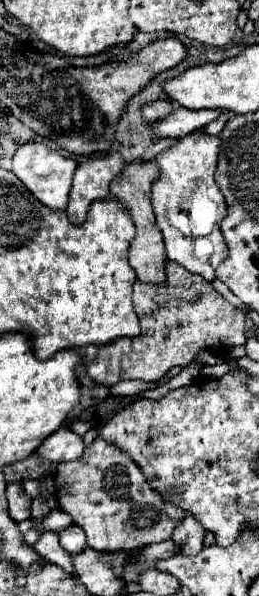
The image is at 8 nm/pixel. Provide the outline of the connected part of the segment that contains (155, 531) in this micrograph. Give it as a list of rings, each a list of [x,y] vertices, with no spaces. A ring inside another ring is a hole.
[[[100,437],[78,461],[60,463],[54,483],[60,509],[72,517],[74,525],[84,529],[88,545],[96,551],[132,551],[148,543],[166,541],[174,525],[186,517],[176,505],[162,503],[160,493],[150,489],[136,463]]]

